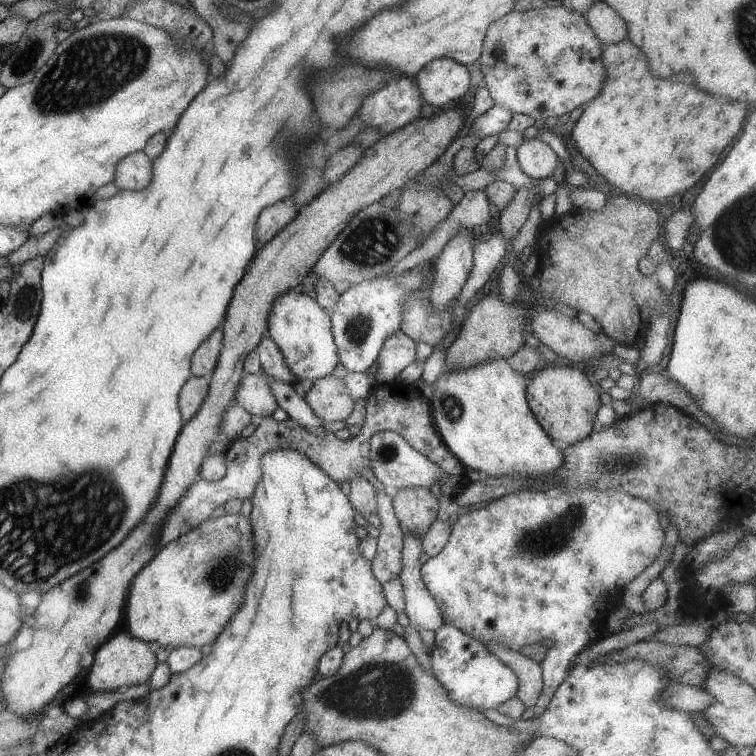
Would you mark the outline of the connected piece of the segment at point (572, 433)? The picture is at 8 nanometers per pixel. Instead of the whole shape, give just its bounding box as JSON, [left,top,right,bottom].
[527,365,602,445]

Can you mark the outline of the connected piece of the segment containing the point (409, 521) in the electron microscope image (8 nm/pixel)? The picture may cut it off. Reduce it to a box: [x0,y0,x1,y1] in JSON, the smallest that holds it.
[393,488,439,538]

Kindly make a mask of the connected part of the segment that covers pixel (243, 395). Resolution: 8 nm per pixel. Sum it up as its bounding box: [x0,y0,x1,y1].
[235,372,279,417]

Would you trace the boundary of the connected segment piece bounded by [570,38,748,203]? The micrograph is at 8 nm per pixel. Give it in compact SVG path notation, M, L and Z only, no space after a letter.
M629 38L604 46L601 59L604 68L606 69L604 86L598 93L598 96L595 96L592 100L587 102L582 115L578 121L575 122L572 126L573 129L570 131L571 138L576 142L577 149L581 155L589 160L599 174L604 176L608 181L608 184L610 184L610 186L612 186L618 193L640 197L643 201L648 203L652 203L654 200L664 200L669 196L672 196L672 194L679 194L690 190L706 170L710 170L712 166L718 164L722 150L724 150L728 144L732 144L732 138L742 130L742 124L744 124L744 120L746 120L746 116L748 116L748 103L726 102L726 100L708 96L706 92L702 92L702 90L698 90L698 88L694 86L694 80L692 80L690 74L676 74L676 76L666 78L666 80L650 76L648 64L646 64L646 58L644 58L642 50L636 48L636 46L630 42Z

